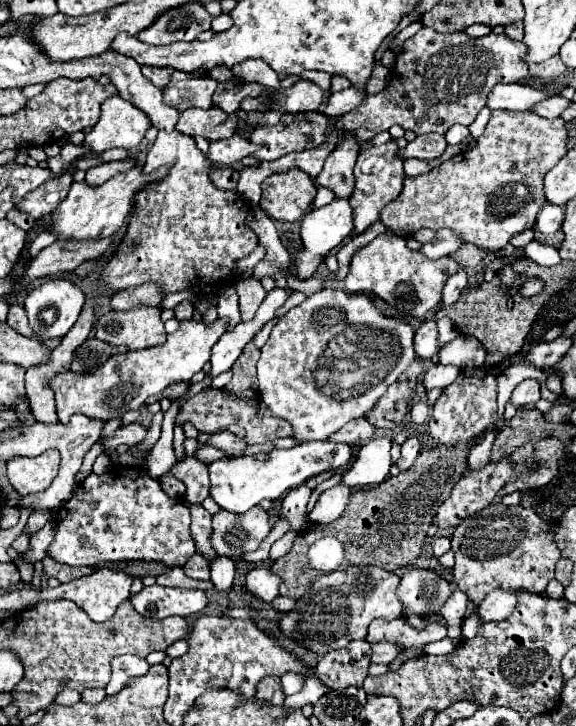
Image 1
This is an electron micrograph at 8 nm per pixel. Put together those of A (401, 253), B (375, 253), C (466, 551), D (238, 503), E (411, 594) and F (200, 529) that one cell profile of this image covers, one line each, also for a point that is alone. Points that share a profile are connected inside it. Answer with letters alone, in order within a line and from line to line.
A B
C
D
E
F

